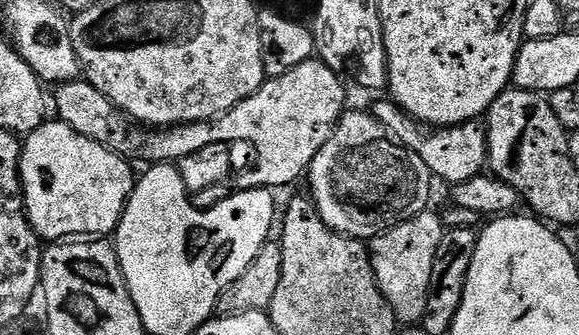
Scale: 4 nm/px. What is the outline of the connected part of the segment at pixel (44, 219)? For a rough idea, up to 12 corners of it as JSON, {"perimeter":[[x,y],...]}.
{"perimeter":[[59,120],[20,152],[37,238],[115,235],[134,173]]}

